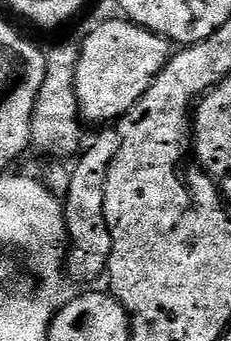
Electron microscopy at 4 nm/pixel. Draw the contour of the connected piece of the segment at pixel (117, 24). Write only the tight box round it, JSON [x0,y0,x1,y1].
[76,18,169,126]

